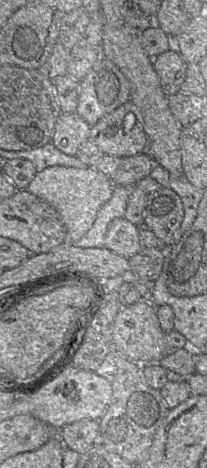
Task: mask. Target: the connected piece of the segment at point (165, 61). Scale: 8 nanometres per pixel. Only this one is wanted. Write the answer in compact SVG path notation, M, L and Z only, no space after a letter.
M171 48L157 58L157 75L163 92L171 95L181 91L187 64L177 48Z

